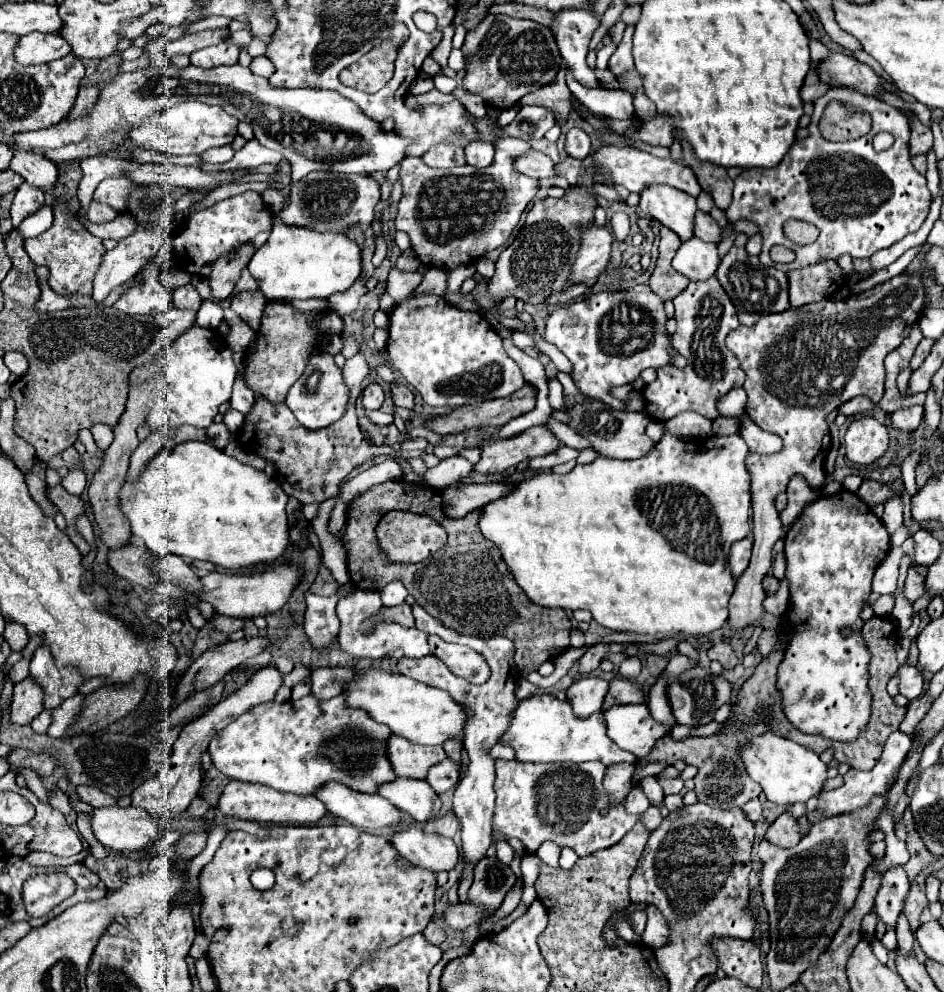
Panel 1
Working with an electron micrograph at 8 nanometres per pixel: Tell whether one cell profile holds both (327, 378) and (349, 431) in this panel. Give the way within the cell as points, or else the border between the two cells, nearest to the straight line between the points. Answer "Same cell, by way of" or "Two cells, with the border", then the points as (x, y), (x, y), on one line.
Two cells, with the border (304, 426), (309, 428), (309, 430), (326, 428), (339, 420), (343, 416), (344, 411), (347, 411), (351, 395), (344, 383), (342, 369)

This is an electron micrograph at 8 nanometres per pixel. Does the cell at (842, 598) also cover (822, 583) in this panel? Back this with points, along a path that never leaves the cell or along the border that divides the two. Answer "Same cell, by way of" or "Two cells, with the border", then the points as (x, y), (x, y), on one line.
Same cell, by way of (827, 596)

